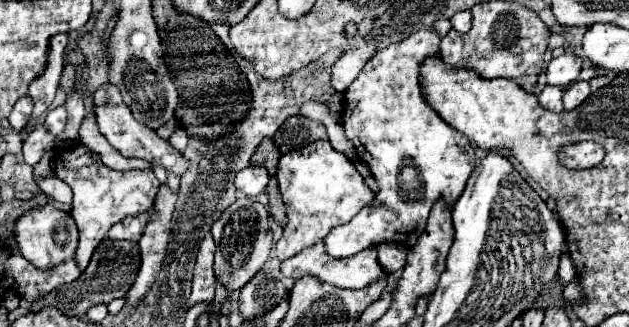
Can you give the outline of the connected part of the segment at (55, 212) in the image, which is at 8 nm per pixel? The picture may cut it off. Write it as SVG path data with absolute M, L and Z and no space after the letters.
M52 205L36 207L22 215L16 223L16 241L20 245L20 253L36 267L42 271L52 269L54 265L60 265L64 259L72 259L78 247L78 229L70 213L56 209Z

